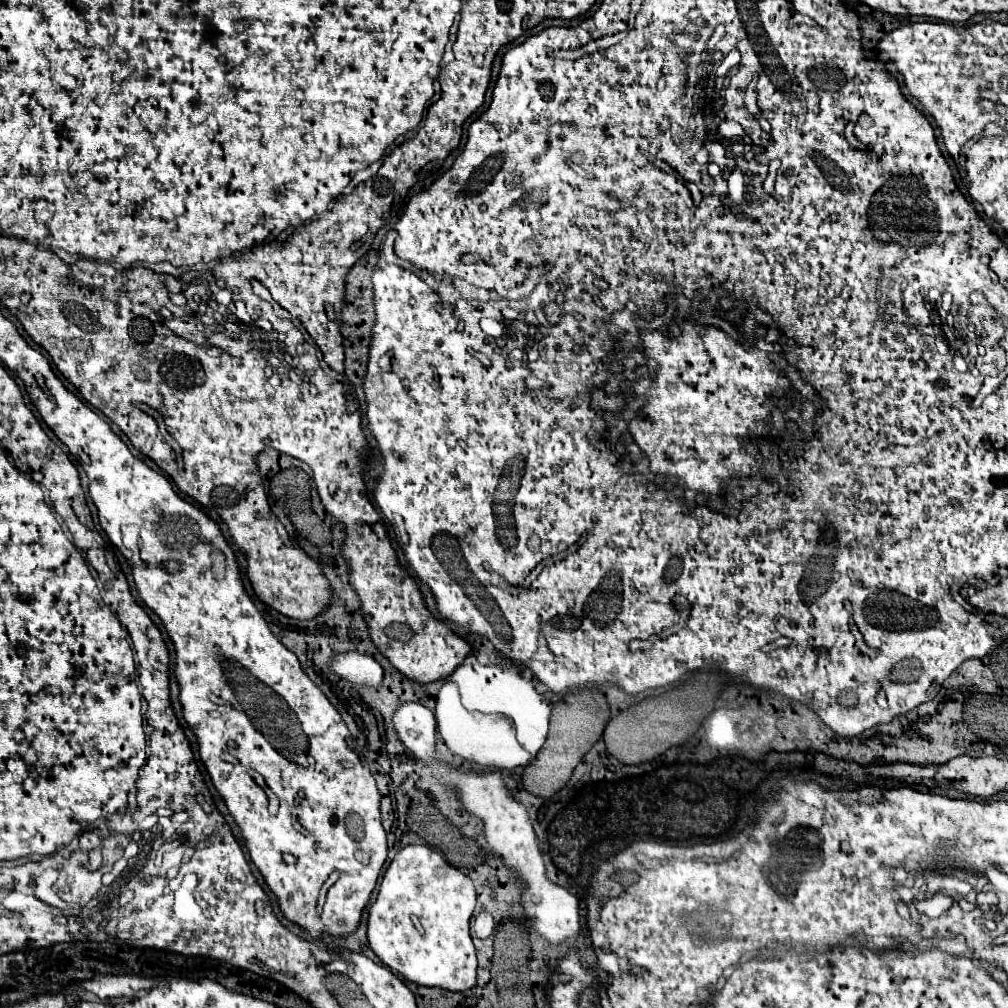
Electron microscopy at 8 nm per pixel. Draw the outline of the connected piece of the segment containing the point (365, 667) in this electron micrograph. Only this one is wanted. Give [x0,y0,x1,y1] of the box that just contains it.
[328,651,384,689]

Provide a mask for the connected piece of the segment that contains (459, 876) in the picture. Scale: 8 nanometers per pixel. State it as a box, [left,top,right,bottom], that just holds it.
[370,845,476,991]

